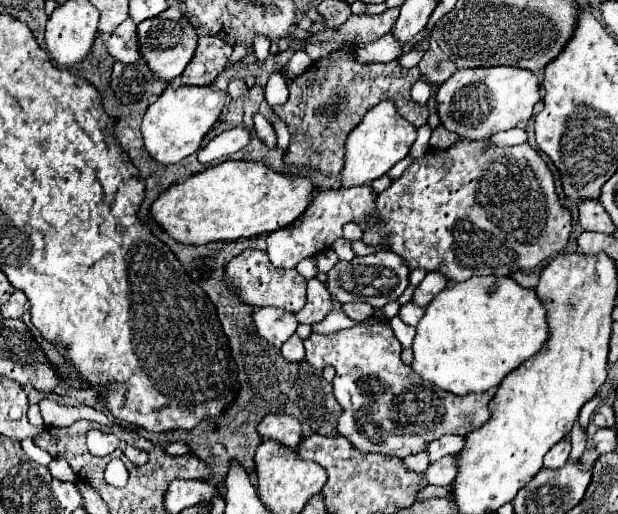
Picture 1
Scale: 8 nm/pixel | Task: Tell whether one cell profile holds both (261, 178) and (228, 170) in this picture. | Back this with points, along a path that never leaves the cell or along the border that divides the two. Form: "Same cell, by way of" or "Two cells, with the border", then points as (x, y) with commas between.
Same cell, by way of (245, 180)

